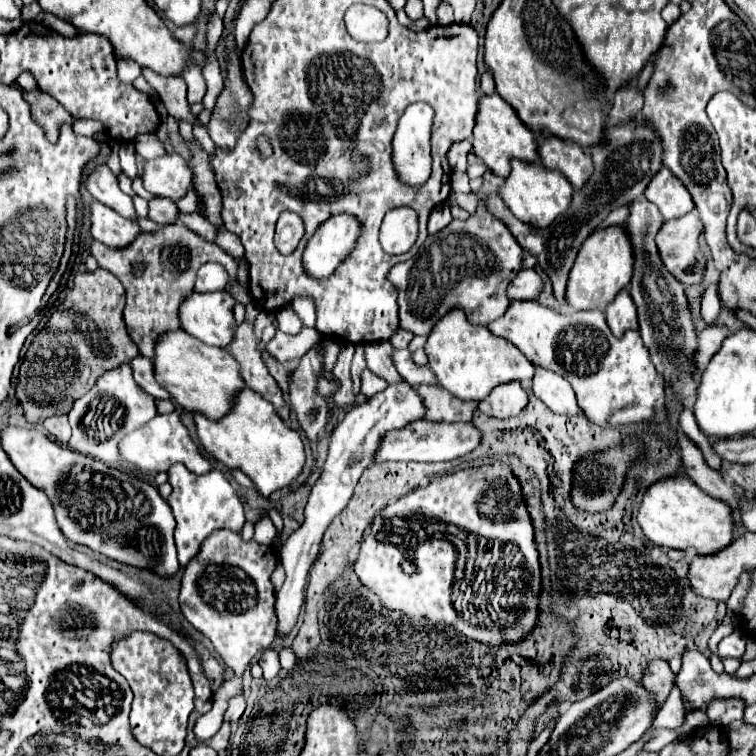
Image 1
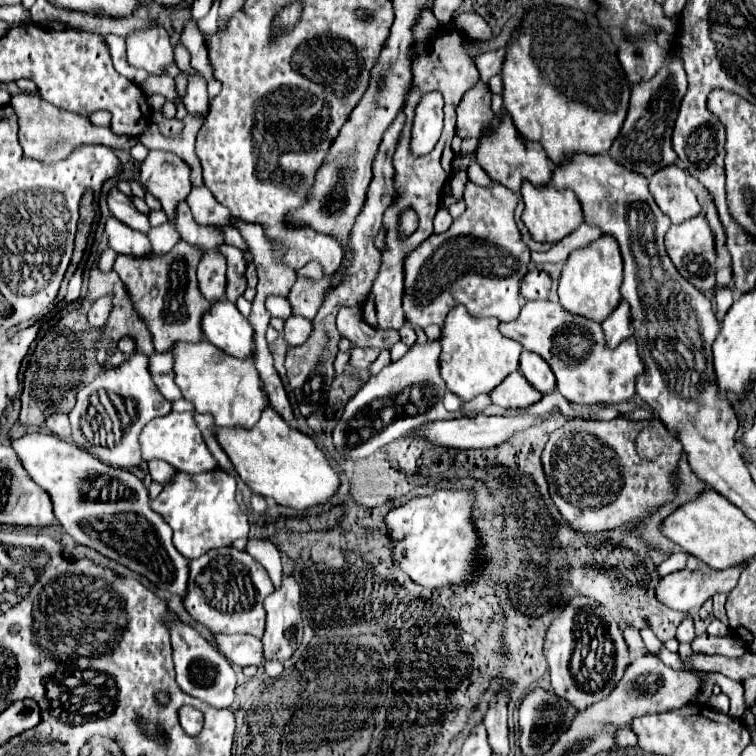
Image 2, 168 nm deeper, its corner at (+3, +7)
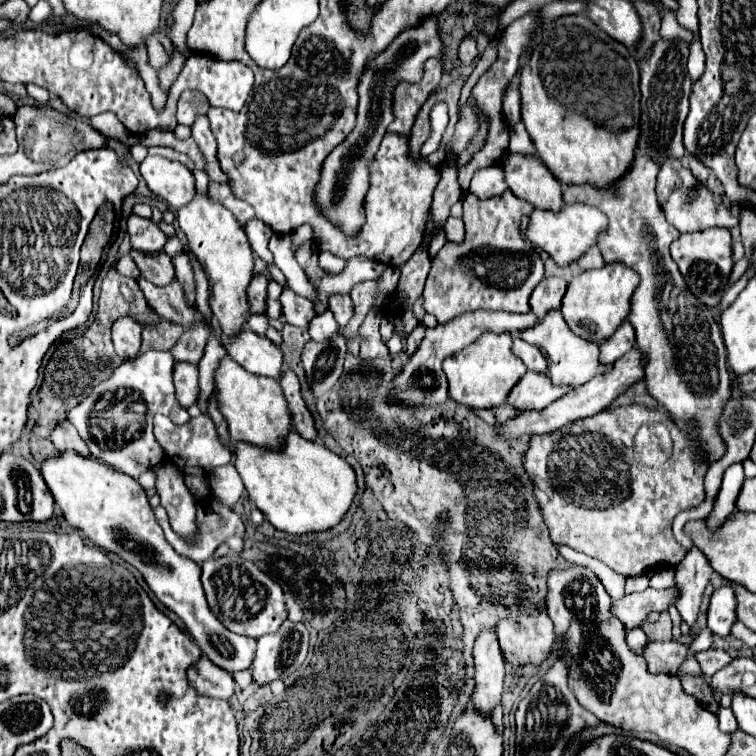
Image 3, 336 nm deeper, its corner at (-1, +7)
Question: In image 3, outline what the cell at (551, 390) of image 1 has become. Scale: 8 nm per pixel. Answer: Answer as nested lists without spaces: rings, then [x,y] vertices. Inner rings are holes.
[[[515,336],[511,350],[515,352],[515,356],[519,356],[523,360],[523,364],[527,364],[529,370],[535,370],[535,372],[545,372],[547,370],[547,360],[539,352],[539,348],[523,342],[519,336]]]

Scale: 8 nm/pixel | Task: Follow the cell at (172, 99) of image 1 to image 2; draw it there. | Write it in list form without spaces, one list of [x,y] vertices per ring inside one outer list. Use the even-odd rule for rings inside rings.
[[[157,24],[147,32],[131,34],[127,38],[127,60],[149,74],[167,76],[167,66],[173,64],[173,46],[165,28]]]

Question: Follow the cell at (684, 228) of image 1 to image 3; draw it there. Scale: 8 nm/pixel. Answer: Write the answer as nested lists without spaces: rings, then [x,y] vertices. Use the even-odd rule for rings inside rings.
[[[709,228],[693,234],[681,234],[673,244],[671,244],[671,256],[677,262],[685,284],[689,292],[697,298],[703,300],[711,310],[715,310],[721,302],[723,292],[729,286],[729,274],[733,268],[733,250],[731,250],[731,234],[727,228]]]

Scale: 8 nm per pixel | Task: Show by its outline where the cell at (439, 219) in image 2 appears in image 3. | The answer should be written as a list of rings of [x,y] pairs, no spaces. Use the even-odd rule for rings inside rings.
[[[449,218],[445,224],[445,238],[447,242],[453,244],[461,244],[465,236],[465,228],[463,228],[463,220],[461,218]]]

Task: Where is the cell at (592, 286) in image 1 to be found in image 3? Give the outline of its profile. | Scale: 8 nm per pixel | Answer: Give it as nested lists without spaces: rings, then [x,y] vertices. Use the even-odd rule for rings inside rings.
[[[607,264],[601,270],[589,270],[581,276],[573,278],[561,306],[561,314],[577,336],[583,340],[591,340],[595,344],[601,344],[603,340],[611,338],[613,332],[627,320],[631,312],[631,296],[635,288],[639,286],[639,274],[625,264]]]

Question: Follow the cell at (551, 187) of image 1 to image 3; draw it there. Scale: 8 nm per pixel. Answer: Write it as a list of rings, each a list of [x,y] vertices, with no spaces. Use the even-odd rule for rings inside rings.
[[[571,204],[571,206],[565,206],[559,214],[533,210],[527,238],[537,248],[545,250],[555,260],[557,266],[565,268],[571,262],[579,260],[583,254],[587,254],[587,250],[597,246],[597,238],[605,230],[607,230],[607,216],[603,216],[603,212],[599,212],[593,206],[585,206],[585,204]]]

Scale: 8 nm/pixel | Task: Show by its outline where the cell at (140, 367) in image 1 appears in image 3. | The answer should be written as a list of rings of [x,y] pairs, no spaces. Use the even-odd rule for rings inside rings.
[[[175,364],[173,372],[177,400],[183,408],[197,404],[199,400],[199,368],[195,364]]]

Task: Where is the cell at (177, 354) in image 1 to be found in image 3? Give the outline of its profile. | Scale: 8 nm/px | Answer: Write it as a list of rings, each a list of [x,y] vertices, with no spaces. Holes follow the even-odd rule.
[[[225,356],[215,372],[215,388],[217,388],[217,400],[219,400],[221,414],[225,416],[229,424],[231,440],[247,442],[263,450],[283,448],[285,438],[289,436],[293,424],[291,424],[291,414],[287,408],[285,394],[281,390],[281,384],[277,384],[277,380],[255,376],[247,372],[245,368],[239,368],[235,360]]]

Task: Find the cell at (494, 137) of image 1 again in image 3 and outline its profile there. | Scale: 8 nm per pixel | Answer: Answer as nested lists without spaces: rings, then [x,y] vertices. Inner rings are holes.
[[[507,154],[501,164],[505,170],[505,180],[517,198],[527,200],[541,210],[559,212],[563,208],[561,182],[539,158]]]

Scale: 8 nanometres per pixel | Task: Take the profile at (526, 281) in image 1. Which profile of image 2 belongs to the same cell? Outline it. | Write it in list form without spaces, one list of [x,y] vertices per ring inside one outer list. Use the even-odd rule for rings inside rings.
[[[529,270],[521,280],[521,296],[525,300],[547,300],[551,290],[551,278],[543,270]]]

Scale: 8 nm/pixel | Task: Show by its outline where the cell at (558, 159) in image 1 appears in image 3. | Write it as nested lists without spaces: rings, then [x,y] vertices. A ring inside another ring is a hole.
[[[637,154],[631,172],[627,176],[623,176],[623,180],[619,180],[617,194],[607,192],[607,190],[597,190],[597,188],[585,184],[585,186],[565,186],[563,198],[565,198],[565,204],[583,202],[583,204],[595,206],[609,218],[609,230],[599,238],[601,256],[605,258],[605,262],[621,262],[621,264],[633,268],[641,276],[641,284],[633,294],[629,322],[637,334],[637,348],[647,356],[647,368],[645,368],[647,390],[661,406],[665,406],[671,412],[671,416],[675,420],[681,420],[681,422],[695,420],[699,424],[697,428],[699,428],[701,450],[703,450],[703,454],[707,454],[705,460],[709,464],[713,464],[715,460],[719,460],[725,454],[725,444],[717,434],[717,420],[721,416],[725,402],[731,396],[729,394],[729,374],[727,374],[727,364],[725,364],[725,344],[723,344],[719,324],[713,320],[709,308],[703,302],[699,302],[695,296],[691,296],[677,264],[673,262],[673,258],[669,254],[669,244],[679,238],[679,232],[675,226],[671,226],[665,220],[663,210],[657,202],[655,180],[657,180],[659,168],[661,168],[659,162],[651,160],[649,156]]]

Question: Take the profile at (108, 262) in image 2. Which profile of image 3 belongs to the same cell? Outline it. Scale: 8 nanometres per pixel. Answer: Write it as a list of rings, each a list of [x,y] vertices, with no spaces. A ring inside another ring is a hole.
[[[127,254],[123,256],[119,262],[117,262],[117,272],[123,276],[129,276],[129,278],[139,278],[139,268],[135,266],[135,260]]]

